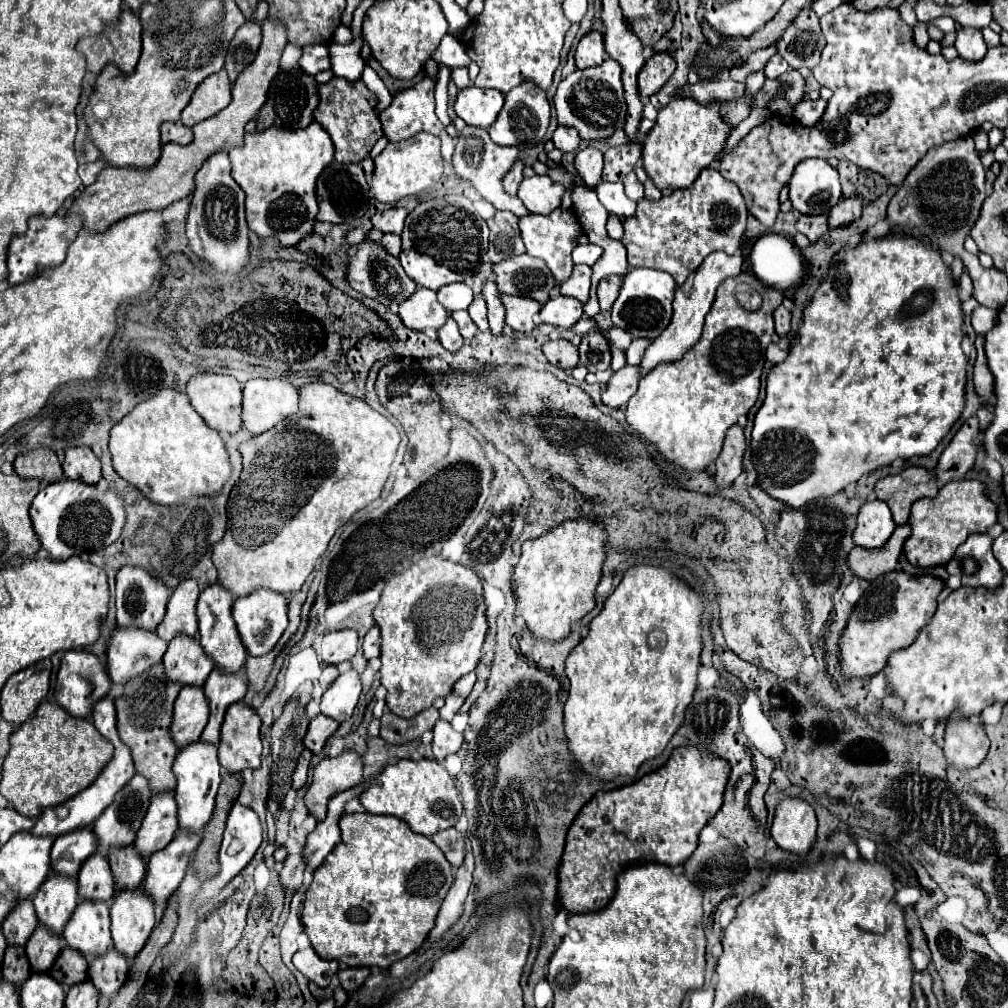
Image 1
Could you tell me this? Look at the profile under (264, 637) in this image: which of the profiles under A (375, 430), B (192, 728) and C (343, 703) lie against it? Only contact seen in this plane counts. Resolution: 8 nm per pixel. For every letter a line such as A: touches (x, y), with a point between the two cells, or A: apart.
A: touches (261, 588)
B: apart
C: apart

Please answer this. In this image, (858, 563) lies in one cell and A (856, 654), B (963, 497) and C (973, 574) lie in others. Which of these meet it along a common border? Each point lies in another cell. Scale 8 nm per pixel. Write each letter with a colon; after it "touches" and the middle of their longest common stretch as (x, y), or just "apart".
A: touches (883, 574)
B: touches (908, 536)
C: apart

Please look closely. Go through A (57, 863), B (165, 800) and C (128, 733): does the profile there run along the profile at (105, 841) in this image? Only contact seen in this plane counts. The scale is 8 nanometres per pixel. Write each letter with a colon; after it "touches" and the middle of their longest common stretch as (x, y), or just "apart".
A: touches (95, 838)
B: touches (143, 819)
C: touches (147, 781)

